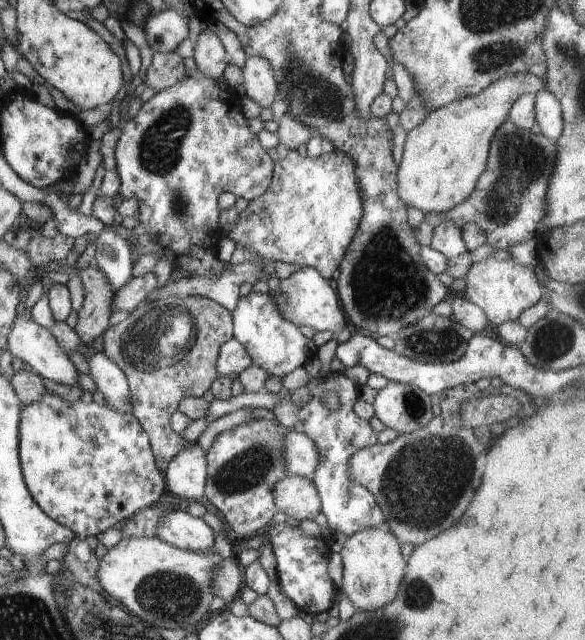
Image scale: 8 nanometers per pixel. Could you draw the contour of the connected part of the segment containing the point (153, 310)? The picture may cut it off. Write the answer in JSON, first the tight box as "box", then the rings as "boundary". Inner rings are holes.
{"box":[100,296,234,473],"boundary":[[[171,296],[154,302],[138,303],[125,320],[107,328],[100,337],[103,339],[103,353],[126,375],[134,407],[132,413],[149,436],[157,467],[163,473],[184,447],[195,444],[195,441],[189,441],[183,434],[173,431],[169,426],[171,415],[178,410],[184,397],[201,398],[210,389],[218,376],[216,363],[220,347],[234,337],[233,326],[232,313],[216,301],[197,296]]]}

